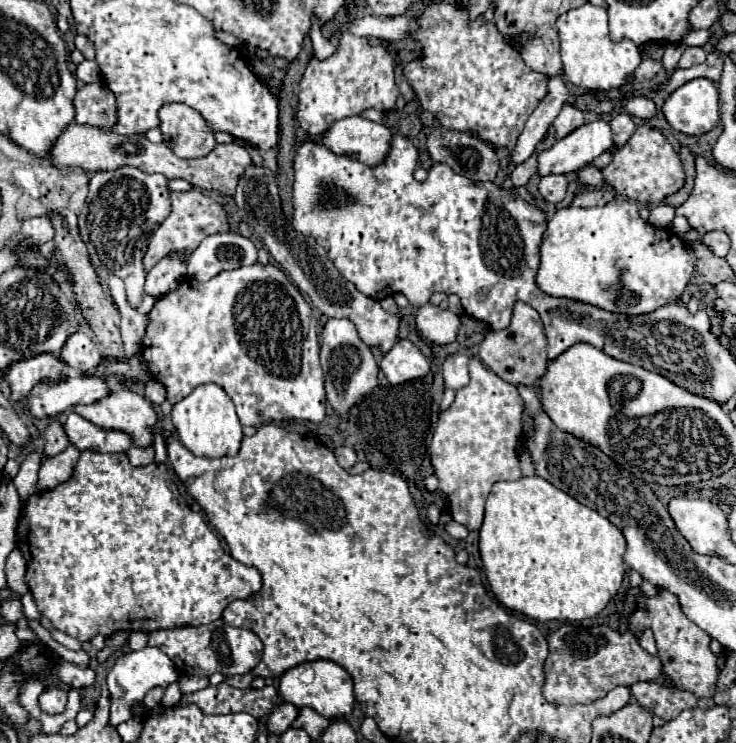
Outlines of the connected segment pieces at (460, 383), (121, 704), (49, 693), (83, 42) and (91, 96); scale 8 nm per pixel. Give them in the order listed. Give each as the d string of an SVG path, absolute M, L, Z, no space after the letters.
M451 354L443 362L445 386L459 390L469 384L469 358L465 354Z
M147 646L143 650L123 654L115 662L115 666L111 668L111 672L107 674L107 686L109 686L109 692L111 692L109 724L111 726L118 726L121 722L131 719L133 717L131 712L132 706L136 706L143 700L143 696L147 694L147 690L151 690L155 686L167 688L177 678L179 678L179 674L177 674L171 658L167 654L163 654L159 648Z
M45 690L39 696L39 706L45 714L61 714L67 706L67 692L65 690Z
M75 36L75 48L77 48L87 60L93 60L93 58L95 58L95 46L91 44L91 40L87 40L87 36Z
M103 82L85 84L75 96L75 122L111 130L117 120L117 104L113 92Z

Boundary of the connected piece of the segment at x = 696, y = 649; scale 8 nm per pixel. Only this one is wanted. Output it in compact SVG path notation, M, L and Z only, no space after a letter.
M661 590L657 598L647 598L647 596L641 594L637 600L647 610L633 612L633 616L629 618L629 630L635 636L639 636L641 628L645 628L645 626L649 626L653 630L655 642L657 642L657 650L659 650L659 658L663 662L663 672L671 678L671 682L677 688L689 690L697 698L713 696L715 682L717 682L717 658L709 650L709 642L711 642L709 634L703 632L697 624L693 624L691 620L685 618L677 598L671 592L667 592L667 590Z

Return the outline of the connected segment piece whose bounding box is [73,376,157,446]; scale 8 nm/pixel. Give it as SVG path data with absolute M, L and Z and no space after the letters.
M115 376L107 378L107 385L108 387L113 387L113 390L109 390L107 398L97 400L95 404L87 404L87 406L75 406L73 410L79 416L83 416L85 420L89 420L89 422L93 422L93 424L97 424L101 428L107 428L107 430L123 430L123 432L131 434L133 444L137 444L137 446L151 446L153 434L149 432L149 426L157 422L157 414L153 410L153 404L149 400L145 400L143 396L131 392Z

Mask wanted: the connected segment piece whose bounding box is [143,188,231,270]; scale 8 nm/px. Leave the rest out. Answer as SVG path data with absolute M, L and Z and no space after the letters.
M191 188L189 192L171 192L171 204L173 204L171 214L167 216L167 220L151 236L149 250L147 250L145 258L143 258L145 270L151 270L151 266L155 266L161 258L165 258L165 256L169 256L173 252L183 254L187 250L187 258L189 258L191 252L195 252L195 248L201 244L201 240L205 240L211 234L231 230L227 208L223 204L219 204L217 200L213 200L211 196L207 196L205 192L197 190L197 188Z

